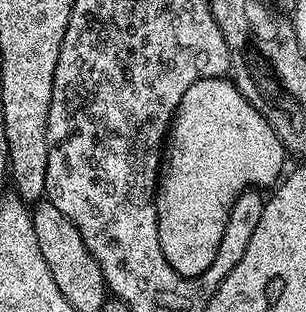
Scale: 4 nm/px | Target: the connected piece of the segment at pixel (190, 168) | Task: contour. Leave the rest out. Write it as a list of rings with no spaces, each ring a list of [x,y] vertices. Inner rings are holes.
[[[227,76],[207,77],[198,83],[194,83],[190,87],[190,91],[186,91],[186,95],[182,95],[182,99],[176,103],[176,114],[172,116],[172,124],[168,126],[166,144],[162,149],[162,160],[160,161],[158,184],[156,186],[156,230],[162,247],[162,255],[166,255],[166,263],[170,263],[172,272],[177,273],[179,277],[192,278],[202,275],[210,267],[210,263],[214,263],[214,255],[218,255],[222,235],[226,231],[230,207],[234,203],[234,199],[238,199],[240,193],[245,193],[247,189],[253,187],[264,187],[260,185],[275,186],[285,172],[284,157],[286,158],[286,150],[283,143],[278,139],[274,127],[270,127],[268,120],[258,111],[254,111],[254,107],[250,107],[250,103],[242,95],[239,84],[235,80],[232,80],[233,82],[228,80]]]

